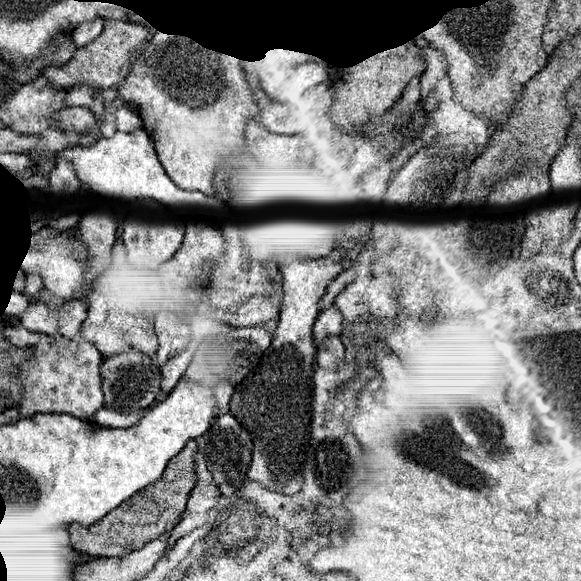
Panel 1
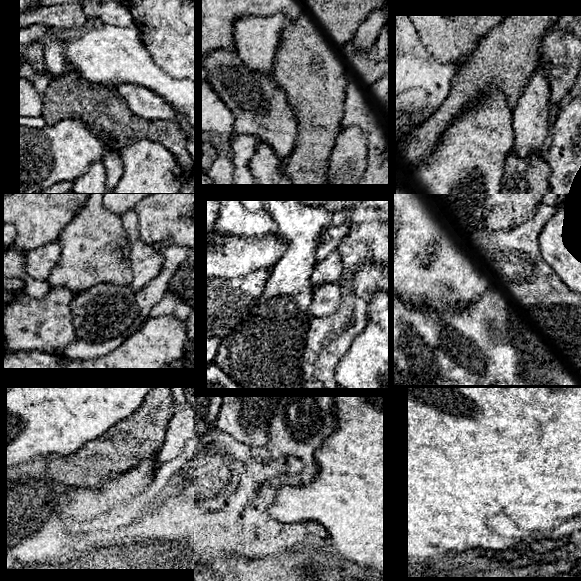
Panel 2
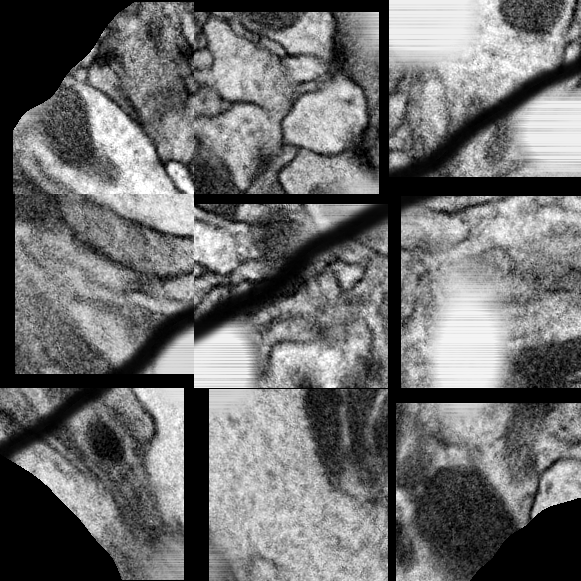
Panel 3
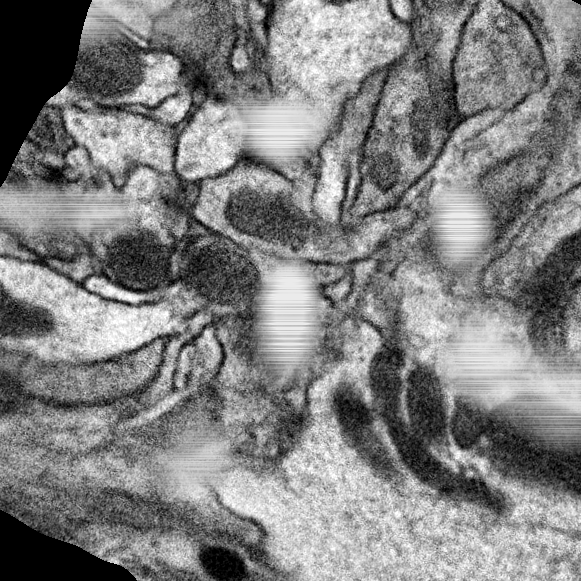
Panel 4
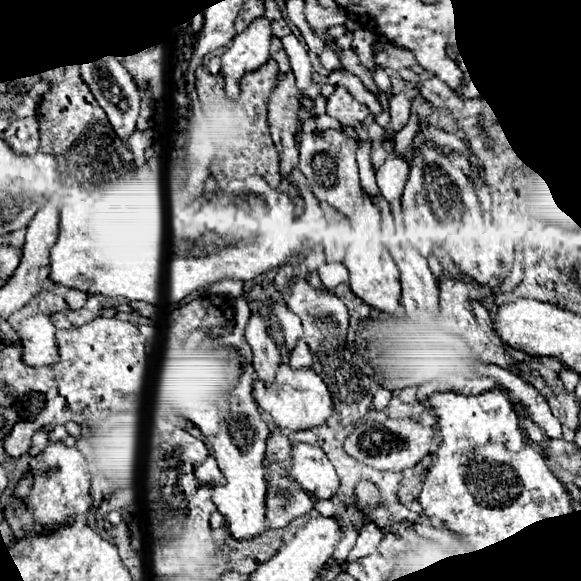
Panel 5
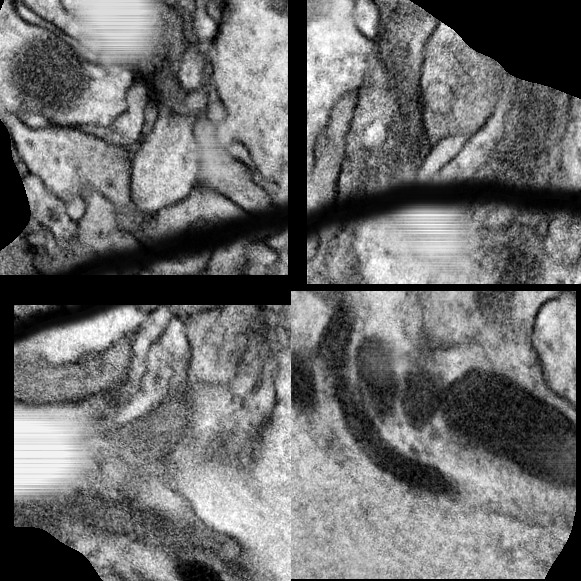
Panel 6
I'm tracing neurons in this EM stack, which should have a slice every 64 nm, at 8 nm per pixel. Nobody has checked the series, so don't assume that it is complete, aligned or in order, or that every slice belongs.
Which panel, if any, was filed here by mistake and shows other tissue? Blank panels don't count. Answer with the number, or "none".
5

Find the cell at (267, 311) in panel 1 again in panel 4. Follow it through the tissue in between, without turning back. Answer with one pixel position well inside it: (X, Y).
(250, 205)

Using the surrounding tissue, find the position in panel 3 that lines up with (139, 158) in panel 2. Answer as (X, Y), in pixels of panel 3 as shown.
(343, 95)

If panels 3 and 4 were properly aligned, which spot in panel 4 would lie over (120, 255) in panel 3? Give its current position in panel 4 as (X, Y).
(92, 398)

